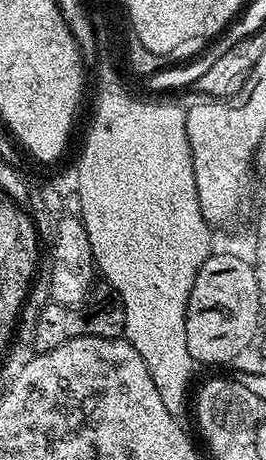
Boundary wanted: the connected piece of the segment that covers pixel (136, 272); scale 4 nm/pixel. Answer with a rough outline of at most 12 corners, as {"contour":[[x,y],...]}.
{"contour":[[108,98],[80,169],[99,277],[166,412],[214,253],[185,107]]}

